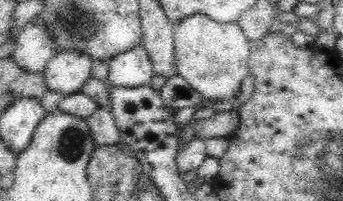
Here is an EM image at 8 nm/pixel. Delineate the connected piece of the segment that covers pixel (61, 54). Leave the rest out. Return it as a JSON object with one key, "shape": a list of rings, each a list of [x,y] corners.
{"shape":[[[58,50],[44,69],[48,88],[70,95],[81,91],[84,82],[92,75],[92,56],[78,50]]]}

